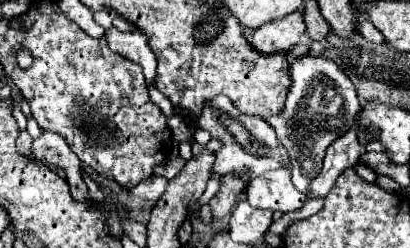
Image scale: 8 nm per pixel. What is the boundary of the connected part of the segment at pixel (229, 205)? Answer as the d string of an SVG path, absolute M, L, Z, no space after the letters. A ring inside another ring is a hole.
M221 176L221 190L215 194L215 206L211 204L211 214L213 218L221 218L231 214L233 206L235 206L235 198L237 194L241 194L245 190L245 178L235 178L235 176Z

